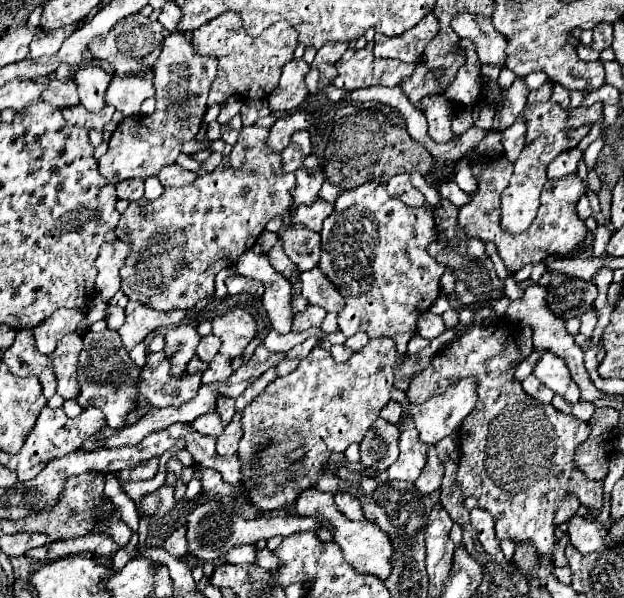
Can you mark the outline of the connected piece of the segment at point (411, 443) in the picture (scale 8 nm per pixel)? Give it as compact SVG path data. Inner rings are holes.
M401 420L399 426L403 426L401 438L399 438L401 454L387 472L389 472L389 478L393 480L405 480L413 484L425 466L427 446L419 440L419 434L411 420Z

